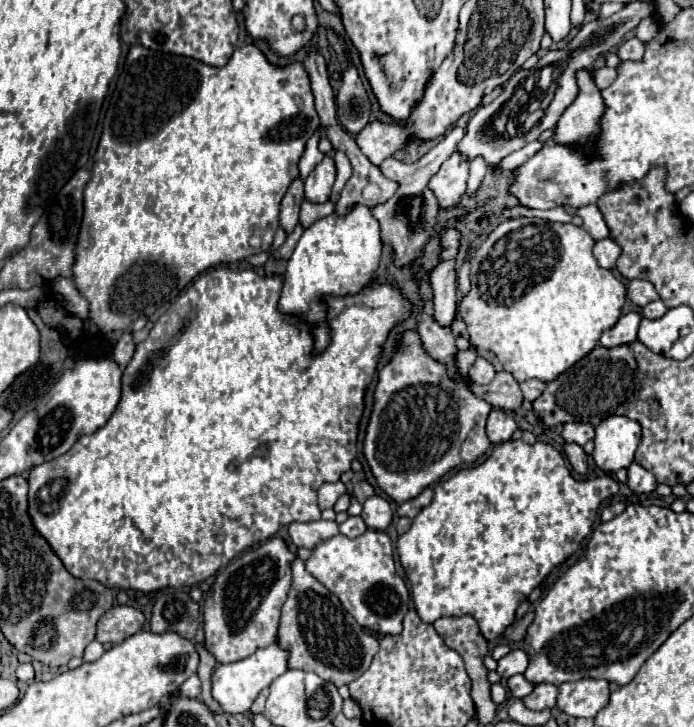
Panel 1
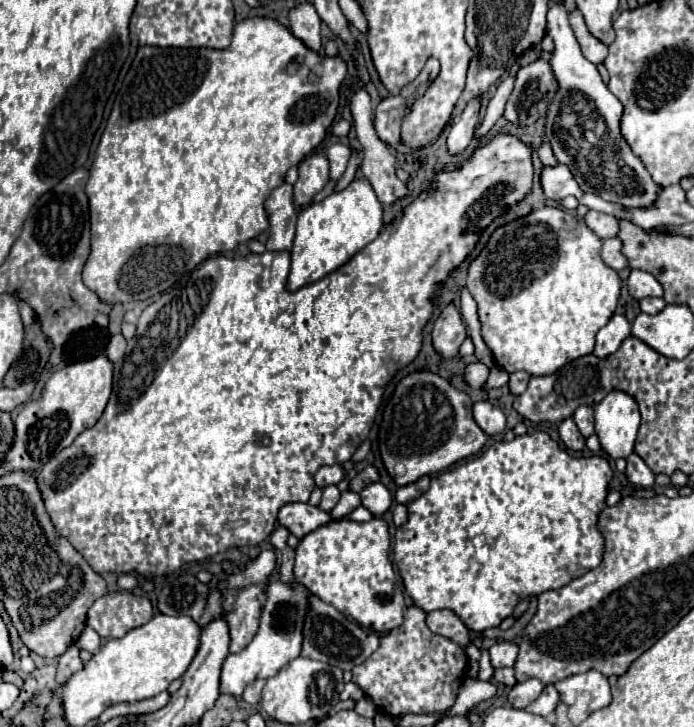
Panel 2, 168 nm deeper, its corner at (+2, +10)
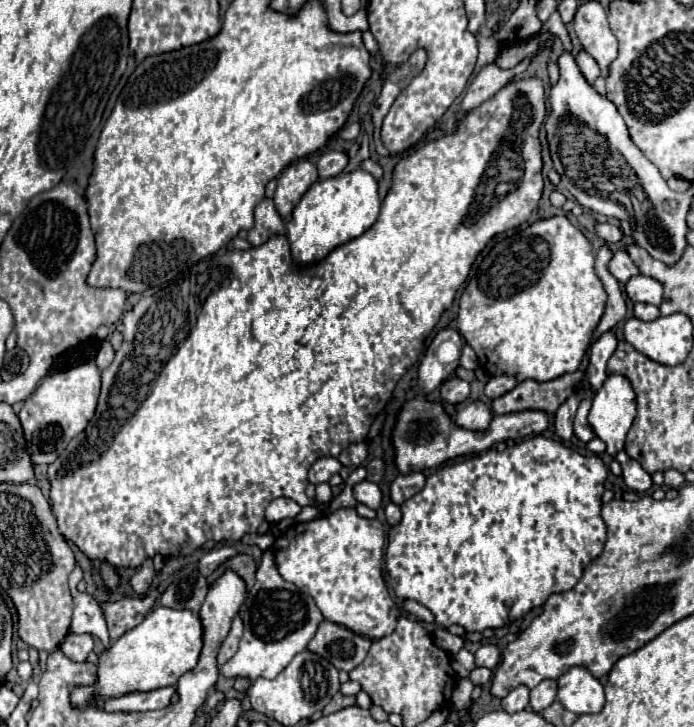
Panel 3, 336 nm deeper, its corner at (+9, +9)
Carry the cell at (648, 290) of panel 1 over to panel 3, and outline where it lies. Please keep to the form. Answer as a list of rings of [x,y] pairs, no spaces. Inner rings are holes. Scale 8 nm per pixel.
[[[634,275],[626,283],[626,293],[634,303],[652,303],[660,305],[662,301],[662,285],[656,279],[644,277],[644,275]]]

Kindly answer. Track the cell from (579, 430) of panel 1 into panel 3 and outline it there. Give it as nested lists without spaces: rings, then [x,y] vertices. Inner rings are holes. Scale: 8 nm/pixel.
[[[584,397],[582,401],[580,401],[580,407],[578,407],[578,413],[576,413],[576,417],[574,417],[574,435],[580,439],[580,441],[590,441],[590,439],[594,439],[594,431],[592,431],[592,427],[588,425],[588,419],[586,419],[586,415],[588,415],[588,411],[590,411],[590,405],[592,405],[592,399],[590,397]]]

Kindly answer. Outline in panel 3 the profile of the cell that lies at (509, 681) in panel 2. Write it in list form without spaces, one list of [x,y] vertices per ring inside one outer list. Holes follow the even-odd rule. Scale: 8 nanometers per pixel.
[[[476,667],[472,673],[470,673],[470,681],[476,683],[476,685],[484,685],[488,683],[492,677],[492,671],[488,667]]]

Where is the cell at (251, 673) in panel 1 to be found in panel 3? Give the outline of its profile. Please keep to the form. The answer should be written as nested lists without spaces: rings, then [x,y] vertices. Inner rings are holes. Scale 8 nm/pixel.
[[[264,551],[260,569],[256,571],[256,583],[248,591],[240,615],[244,619],[244,635],[240,639],[238,653],[220,667],[220,673],[226,679],[274,679],[296,653],[306,649],[308,641],[318,629],[318,623],[324,619],[310,595],[298,591],[294,583],[288,583],[282,579],[282,575],[278,575],[272,551]]]

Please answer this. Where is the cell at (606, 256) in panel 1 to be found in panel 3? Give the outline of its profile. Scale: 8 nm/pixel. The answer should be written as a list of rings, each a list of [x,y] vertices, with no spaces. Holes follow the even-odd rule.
[[[614,251],[608,269],[620,283],[626,283],[630,277],[638,275],[638,267],[632,263],[632,259],[628,257],[626,251]]]

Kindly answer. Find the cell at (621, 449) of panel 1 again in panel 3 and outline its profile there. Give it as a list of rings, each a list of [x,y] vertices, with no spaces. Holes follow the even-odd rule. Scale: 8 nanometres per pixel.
[[[610,375],[606,379],[606,383],[598,389],[598,393],[592,399],[592,409],[588,413],[588,421],[590,427],[594,429],[596,437],[600,437],[606,443],[606,453],[608,455],[616,455],[618,451],[624,449],[624,441],[626,441],[626,433],[632,427],[636,417],[636,399],[634,399],[634,391],[630,381],[624,375]]]

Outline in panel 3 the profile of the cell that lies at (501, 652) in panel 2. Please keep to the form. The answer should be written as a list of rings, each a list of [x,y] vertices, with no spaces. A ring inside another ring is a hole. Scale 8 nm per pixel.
[[[482,645],[476,653],[476,665],[496,669],[500,663],[500,649],[496,645]]]

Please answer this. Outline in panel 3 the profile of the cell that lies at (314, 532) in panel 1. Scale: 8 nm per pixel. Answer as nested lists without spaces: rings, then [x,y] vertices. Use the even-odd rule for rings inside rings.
[[[280,497],[280,499],[274,499],[268,509],[266,509],[266,521],[268,523],[278,523],[286,517],[296,517],[300,513],[300,505],[294,503],[292,499],[286,499],[286,497]]]

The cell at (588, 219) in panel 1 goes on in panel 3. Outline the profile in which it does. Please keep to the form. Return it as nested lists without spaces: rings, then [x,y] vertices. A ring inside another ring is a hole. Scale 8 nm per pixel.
[[[596,221],[594,227],[596,227],[596,235],[600,239],[604,239],[608,245],[618,243],[622,239],[622,231],[616,225],[612,225],[612,223],[600,223],[600,221]]]

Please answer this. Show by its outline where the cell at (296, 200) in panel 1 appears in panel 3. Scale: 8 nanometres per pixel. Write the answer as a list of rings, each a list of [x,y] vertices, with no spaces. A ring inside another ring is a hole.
[[[262,199],[258,203],[258,207],[254,211],[254,219],[256,219],[256,225],[248,231],[248,241],[254,247],[266,243],[272,235],[286,235],[284,221],[278,215],[272,199]]]

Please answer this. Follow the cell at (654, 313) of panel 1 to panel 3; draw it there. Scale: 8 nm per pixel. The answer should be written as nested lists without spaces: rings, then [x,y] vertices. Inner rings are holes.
[[[636,303],[634,305],[634,315],[642,321],[654,321],[654,319],[660,317],[660,311],[658,311],[658,307],[648,305],[648,303]]]

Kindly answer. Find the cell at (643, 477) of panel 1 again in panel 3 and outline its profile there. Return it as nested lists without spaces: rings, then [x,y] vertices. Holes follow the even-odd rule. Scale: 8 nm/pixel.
[[[620,451],[616,455],[616,461],[622,465],[622,477],[624,483],[634,491],[648,491],[652,487],[650,475],[642,469],[642,465],[636,459],[630,459],[626,451]]]

